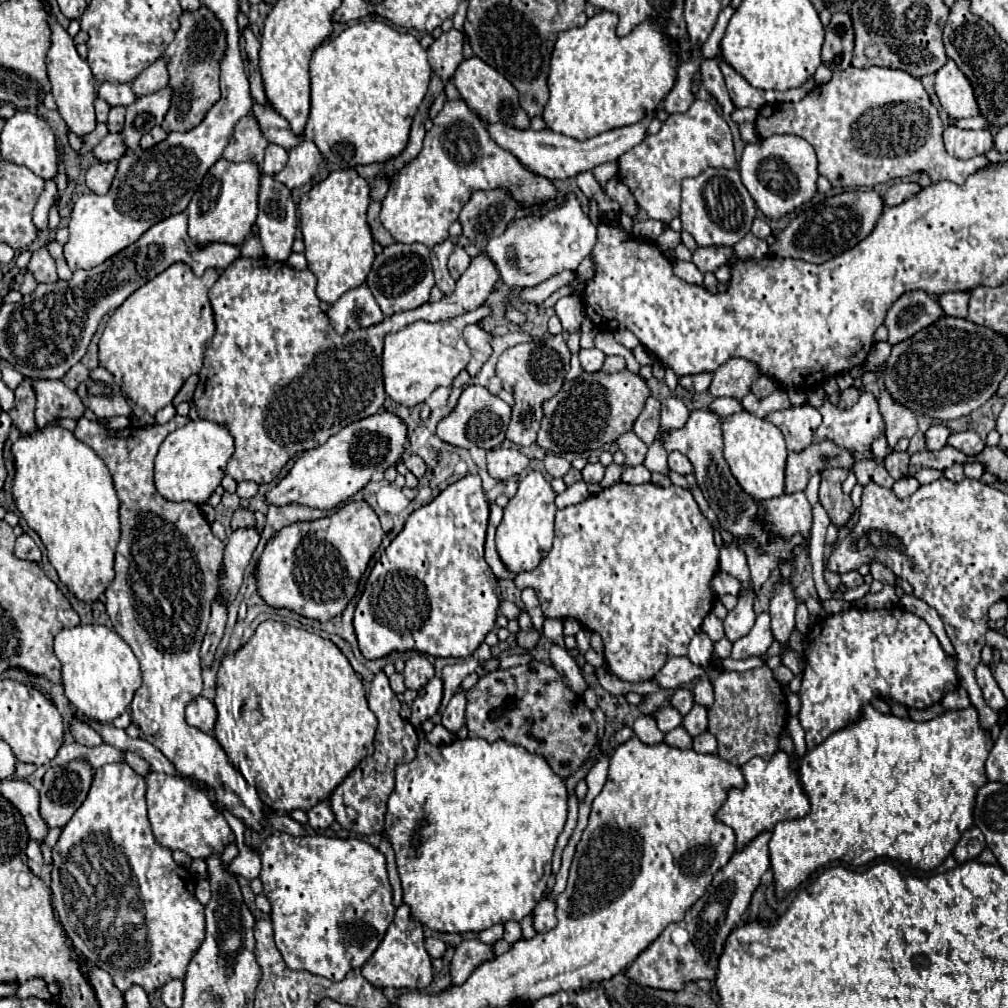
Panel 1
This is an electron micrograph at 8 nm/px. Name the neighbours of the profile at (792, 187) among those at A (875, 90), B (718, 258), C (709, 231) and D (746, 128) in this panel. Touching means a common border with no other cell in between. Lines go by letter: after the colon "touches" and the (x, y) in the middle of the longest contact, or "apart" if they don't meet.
A: touches (804, 140)
B: apart
C: touches (746, 188)
D: touches (753, 142)

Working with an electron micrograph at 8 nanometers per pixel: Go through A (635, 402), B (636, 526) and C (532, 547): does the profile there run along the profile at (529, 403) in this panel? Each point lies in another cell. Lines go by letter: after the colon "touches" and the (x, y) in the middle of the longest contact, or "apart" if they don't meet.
A: touches (543, 411)
B: apart
C: apart

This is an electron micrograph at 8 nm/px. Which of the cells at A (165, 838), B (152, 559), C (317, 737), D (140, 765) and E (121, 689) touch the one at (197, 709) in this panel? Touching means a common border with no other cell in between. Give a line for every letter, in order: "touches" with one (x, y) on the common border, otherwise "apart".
A: apart
B: touches (189, 724)
C: touches (216, 717)
D: apart
E: apart

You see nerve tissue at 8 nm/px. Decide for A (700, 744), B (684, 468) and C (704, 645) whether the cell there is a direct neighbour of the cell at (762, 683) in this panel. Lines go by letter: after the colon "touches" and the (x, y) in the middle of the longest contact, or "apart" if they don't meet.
A: touches (716, 739)
B: apart
C: apart

